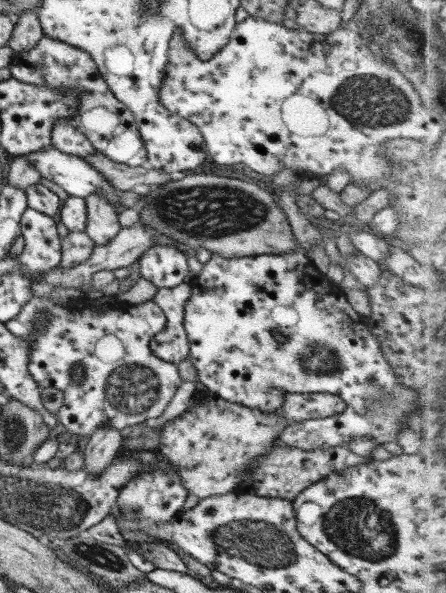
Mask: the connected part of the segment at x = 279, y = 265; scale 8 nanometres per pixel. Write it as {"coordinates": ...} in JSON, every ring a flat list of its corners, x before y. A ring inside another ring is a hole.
{"coordinates":[[297,248,284,254,263,254,258,256,232,257,227,259,213,253,210,260,203,266,203,269,191,281,192,292,190,298,184,305,184,329,189,339,189,358,187,360,197,369,197,381,207,387,208,393,221,397,230,402,240,403,242,406,257,408,264,412,276,412,285,401,288,395,293,394,317,394,325,393,338,396,345,402,345,409,341,413,324,417,313,418,308,421,294,421,283,428,279,439,285,445,293,445,305,451,323,450,325,448,337,448,348,444,352,439,372,439,375,443,383,444,389,441,396,441,400,430,402,419,410,414,415,408,423,406,420,392,411,390,397,382,397,375,393,368,389,366,381,345,377,338,369,329,367,317,361,316,348,302,344,290,335,282,329,280,325,274,322,274,314,263,306,256,307,251,304,248],[273,333,281,333,285,336,285,342,277,342]]}

